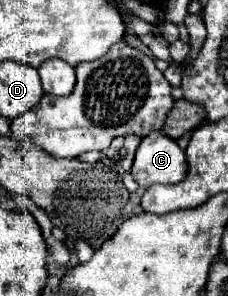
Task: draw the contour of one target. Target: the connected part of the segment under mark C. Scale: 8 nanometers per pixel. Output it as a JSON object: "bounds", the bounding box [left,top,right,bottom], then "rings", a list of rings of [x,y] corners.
{"bounds":[130,132,186,188],"rings":[[[152,132],[142,138],[142,142],[136,150],[136,158],[134,158],[130,174],[136,180],[136,184],[142,188],[148,188],[152,184],[176,184],[186,176],[186,154],[164,132]]]}

